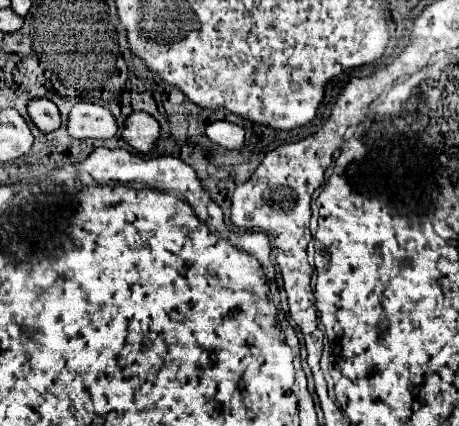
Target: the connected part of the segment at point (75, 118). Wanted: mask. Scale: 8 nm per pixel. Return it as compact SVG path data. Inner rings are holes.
M81 102L71 108L67 130L73 138L109 140L117 134L119 126L115 116L105 106Z

